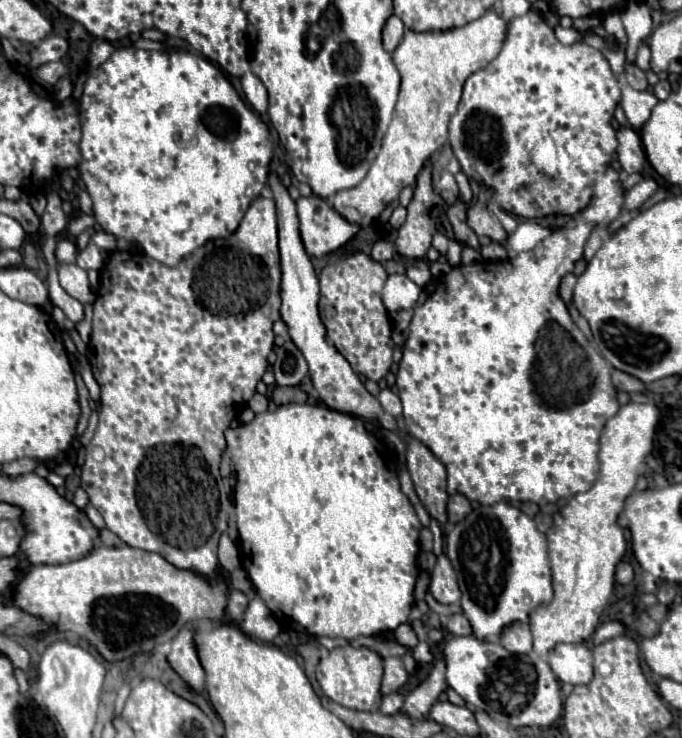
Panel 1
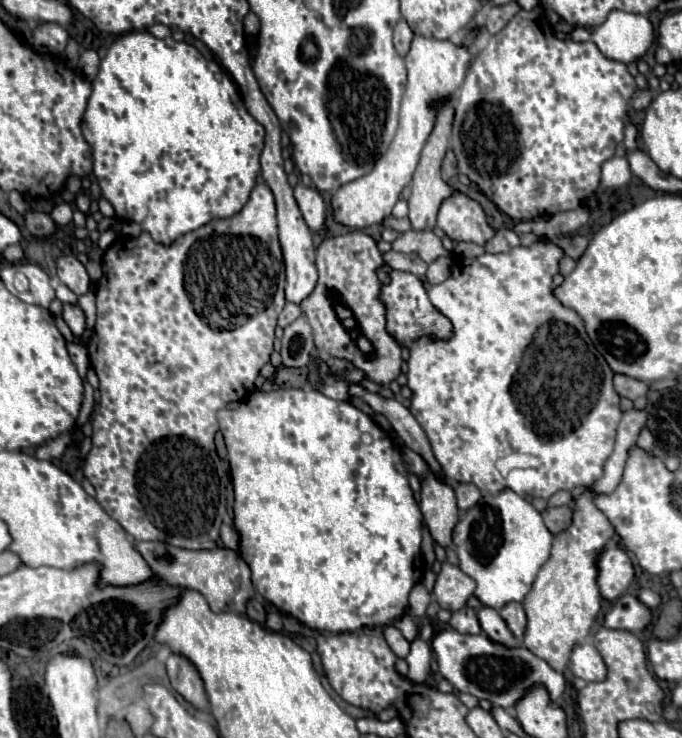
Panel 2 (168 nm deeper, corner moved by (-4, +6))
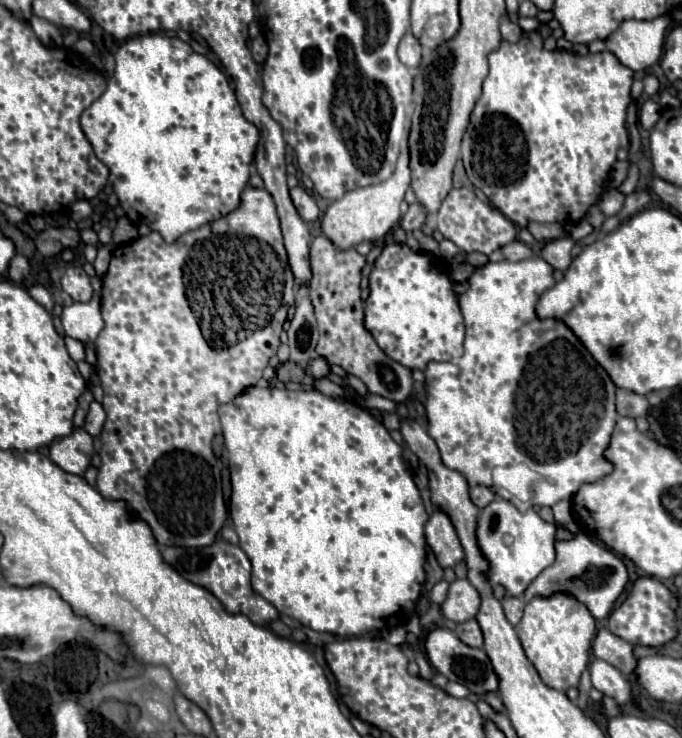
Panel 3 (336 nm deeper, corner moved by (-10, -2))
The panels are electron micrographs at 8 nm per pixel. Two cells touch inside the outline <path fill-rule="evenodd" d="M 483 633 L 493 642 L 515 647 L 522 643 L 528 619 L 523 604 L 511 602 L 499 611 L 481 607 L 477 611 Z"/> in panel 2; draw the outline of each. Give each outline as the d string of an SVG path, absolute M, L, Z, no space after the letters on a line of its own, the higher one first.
M511 602L509 605L504 606L504 608L501 608L499 614L503 622L506 622L506 625L508 625L511 633L514 634L514 637L522 643L526 626L528 625L523 604Z
M481 607L478 609L477 614L483 633L489 635L493 642L503 643L507 647L515 647L521 643L511 633L506 622L503 622L499 611Z

